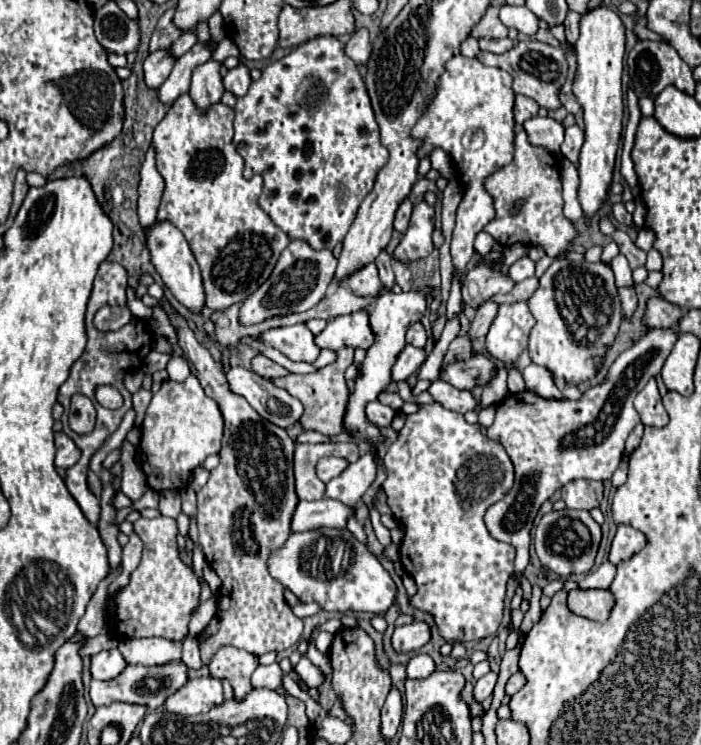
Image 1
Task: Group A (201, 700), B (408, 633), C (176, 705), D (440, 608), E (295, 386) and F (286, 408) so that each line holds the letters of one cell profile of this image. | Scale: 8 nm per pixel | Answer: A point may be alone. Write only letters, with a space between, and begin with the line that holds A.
A C
B
D
E
F

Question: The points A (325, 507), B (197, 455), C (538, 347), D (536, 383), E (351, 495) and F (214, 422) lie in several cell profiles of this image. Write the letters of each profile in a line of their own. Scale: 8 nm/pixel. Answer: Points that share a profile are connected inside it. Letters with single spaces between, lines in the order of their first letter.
A
B F
C
D
E

